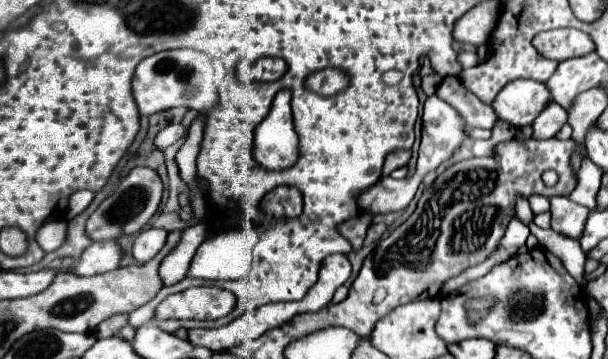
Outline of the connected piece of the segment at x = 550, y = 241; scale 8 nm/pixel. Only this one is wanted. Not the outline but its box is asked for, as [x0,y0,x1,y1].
[531,222,587,286]

